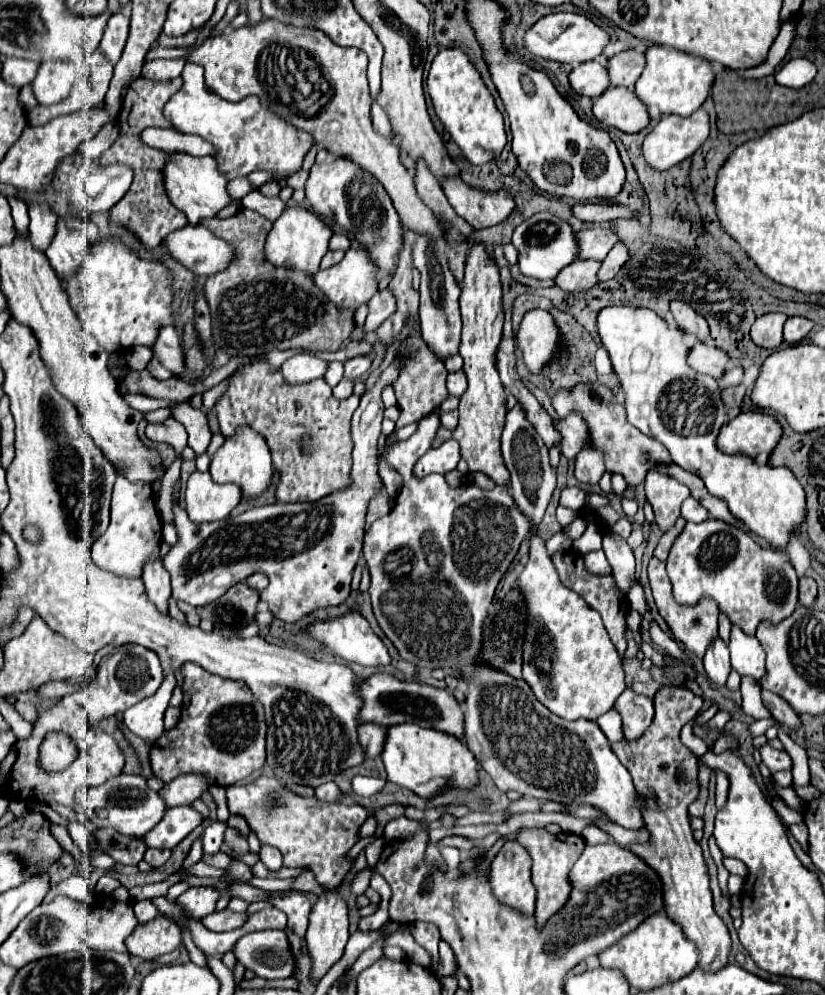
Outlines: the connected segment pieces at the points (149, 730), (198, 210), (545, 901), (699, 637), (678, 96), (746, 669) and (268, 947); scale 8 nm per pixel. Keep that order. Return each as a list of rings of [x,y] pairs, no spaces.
[[[170,671],[164,675],[160,689],[152,697],[146,697],[144,701],[124,711],[126,727],[134,735],[142,737],[144,741],[156,741],[166,731],[164,711],[168,709],[168,701],[172,697],[174,687],[176,687],[176,677],[174,677],[174,671]]]
[[[180,151],[166,153],[166,165],[164,165],[164,187],[168,191],[170,201],[174,207],[186,213],[190,225],[198,225],[204,217],[214,217],[222,207],[226,207],[232,197],[226,193],[228,179],[218,173],[216,161],[212,157],[196,157],[196,155],[184,155]]]
[[[522,827],[516,831],[516,841],[532,855],[532,883],[538,891],[536,895],[536,925],[544,927],[544,923],[556,915],[560,909],[564,909],[564,903],[568,903],[568,893],[572,895],[572,881],[568,879],[568,873],[576,859],[580,857],[584,849],[584,839],[574,833],[548,833],[546,829],[528,829]]]
[[[652,557],[650,559],[650,565],[648,565],[648,579],[650,579],[650,587],[652,587],[652,595],[654,595],[654,601],[656,601],[656,607],[660,611],[660,615],[664,617],[664,621],[668,623],[668,627],[672,629],[674,637],[684,643],[686,651],[694,653],[698,659],[702,659],[702,655],[706,655],[708,647],[712,645],[712,639],[718,637],[718,607],[712,599],[704,599],[700,601],[698,605],[694,607],[688,607],[688,605],[678,605],[672,597],[672,585],[670,585],[670,579],[666,575],[666,565],[658,559],[658,557]]]
[[[654,45],[646,51],[646,67],[634,85],[634,93],[646,107],[658,107],[664,115],[692,115],[692,111],[700,109],[704,99],[710,95],[712,81],[714,71],[708,61],[676,49]]]
[[[732,625],[728,647],[732,657],[732,669],[738,671],[742,677],[752,677],[754,681],[762,683],[766,667],[764,667],[764,651],[758,639],[744,635],[740,627]]]
[[[256,931],[236,941],[232,953],[244,969],[264,979],[284,979],[294,971],[294,957],[284,931]]]

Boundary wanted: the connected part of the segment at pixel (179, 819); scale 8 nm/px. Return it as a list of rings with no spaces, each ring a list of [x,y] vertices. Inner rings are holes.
[[[188,805],[166,809],[164,819],[160,819],[160,823],[148,835],[144,835],[144,841],[148,843],[148,847],[174,849],[192,829],[200,825],[200,821],[202,815]]]

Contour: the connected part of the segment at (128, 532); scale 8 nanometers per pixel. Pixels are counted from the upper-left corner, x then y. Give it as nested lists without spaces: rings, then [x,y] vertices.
[[[124,471],[118,473],[114,491],[112,491],[112,519],[108,531],[92,545],[92,561],[116,575],[142,577],[144,563],[148,559],[160,559],[160,541],[162,541],[162,519],[154,505],[154,491],[148,483],[132,483]]]

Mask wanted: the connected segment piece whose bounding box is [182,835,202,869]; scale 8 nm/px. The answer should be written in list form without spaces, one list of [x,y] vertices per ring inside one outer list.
[[[202,835],[192,843],[188,855],[186,855],[184,861],[182,861],[182,867],[184,867],[184,869],[186,869],[186,867],[192,867],[192,865],[198,863],[200,859],[202,859]]]

